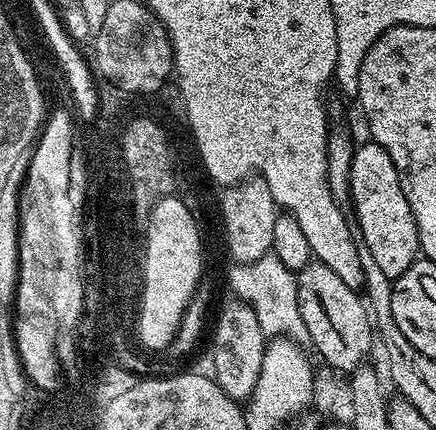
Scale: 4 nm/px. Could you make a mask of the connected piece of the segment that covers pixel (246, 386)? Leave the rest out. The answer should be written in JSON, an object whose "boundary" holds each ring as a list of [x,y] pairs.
{"boundary":[[[231,301],[231,304],[219,315],[215,323],[215,340],[211,343],[211,355],[215,360],[210,360],[210,370],[213,372],[215,384],[236,401],[246,401],[251,398],[253,389],[257,385],[257,377],[261,371],[261,361],[268,345],[268,340],[258,324],[257,314],[248,303],[242,301]]]}

